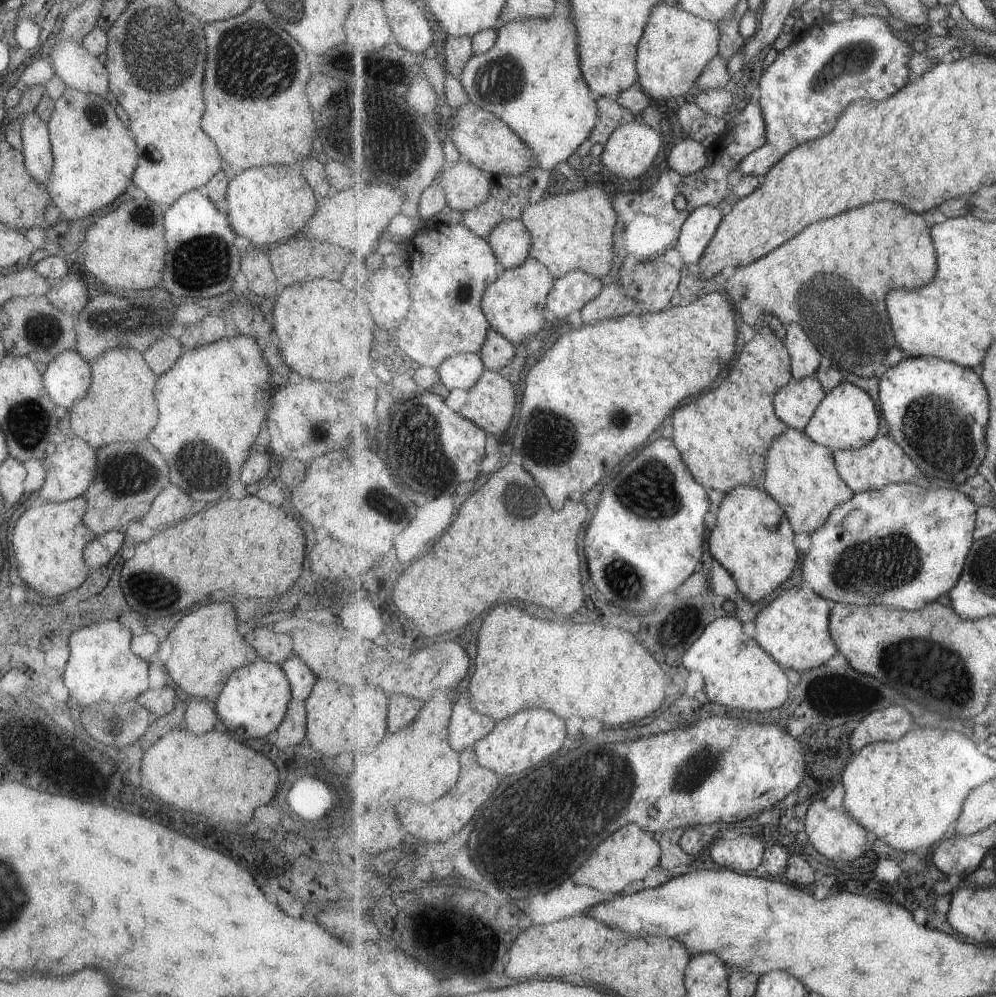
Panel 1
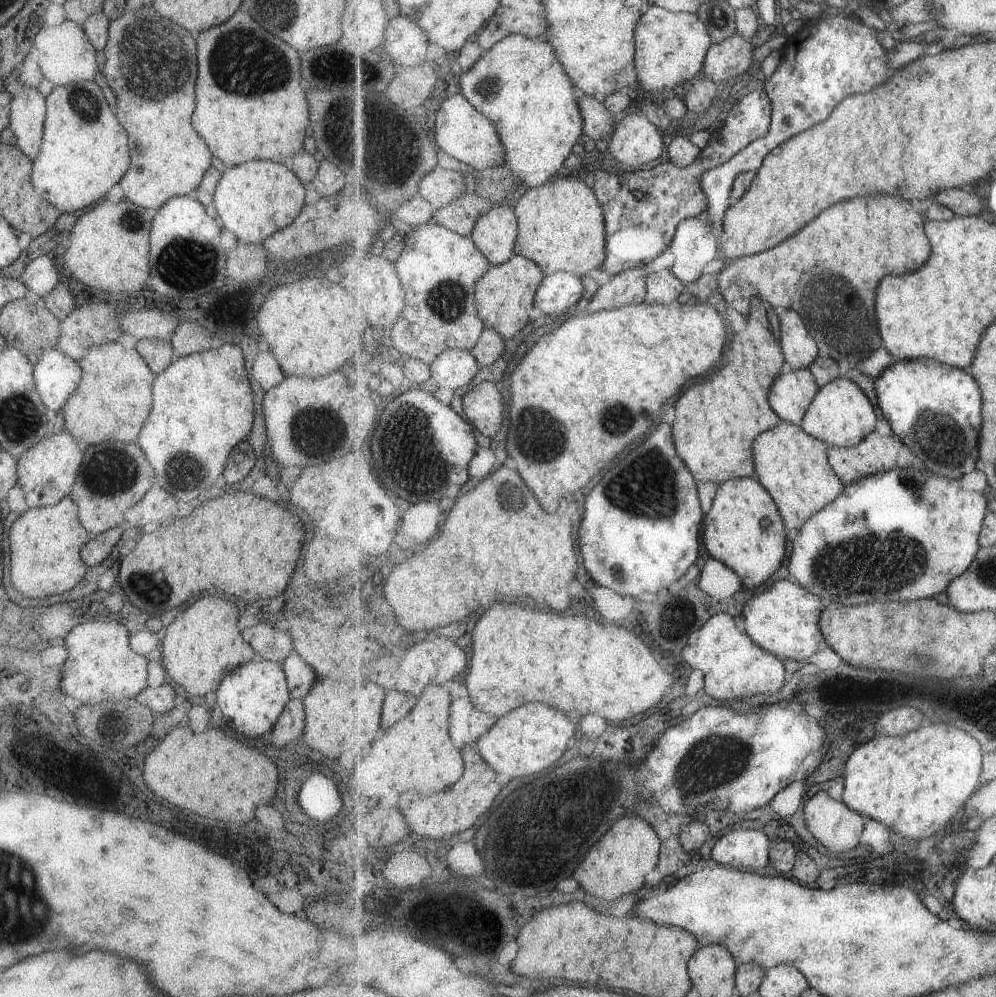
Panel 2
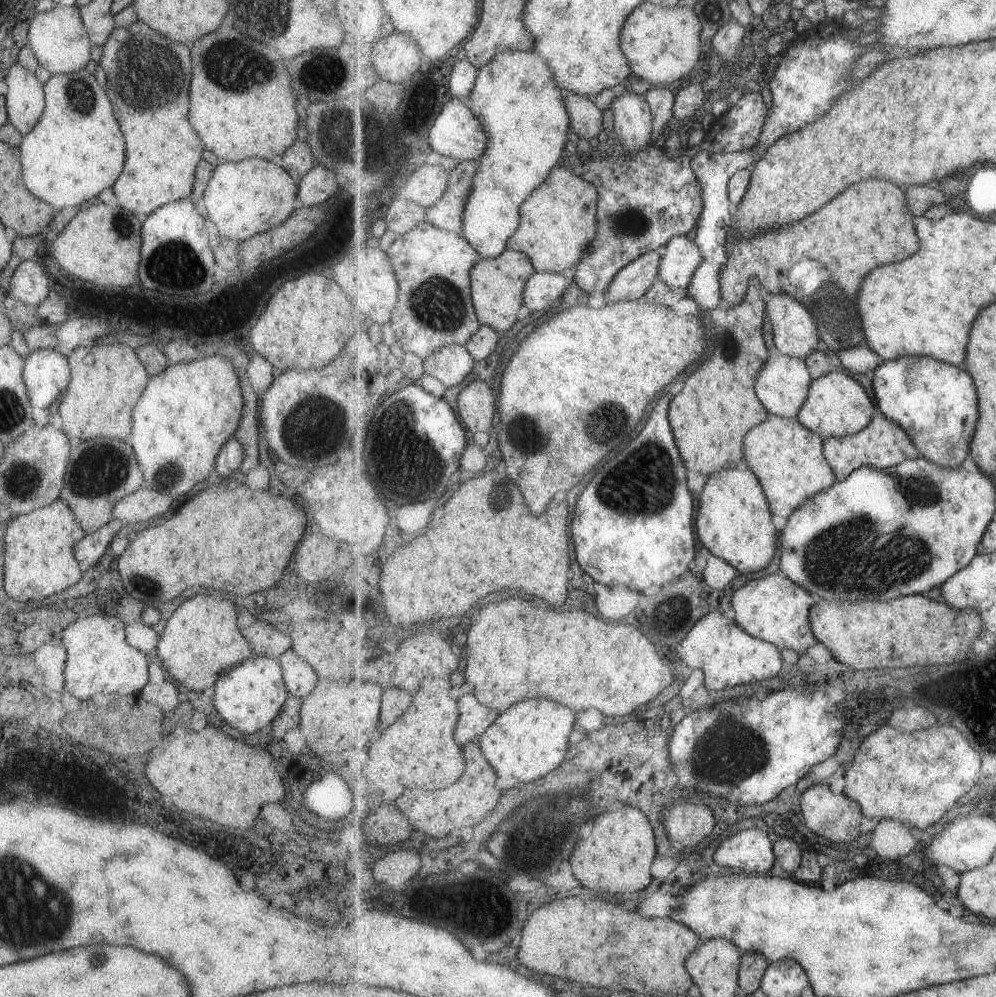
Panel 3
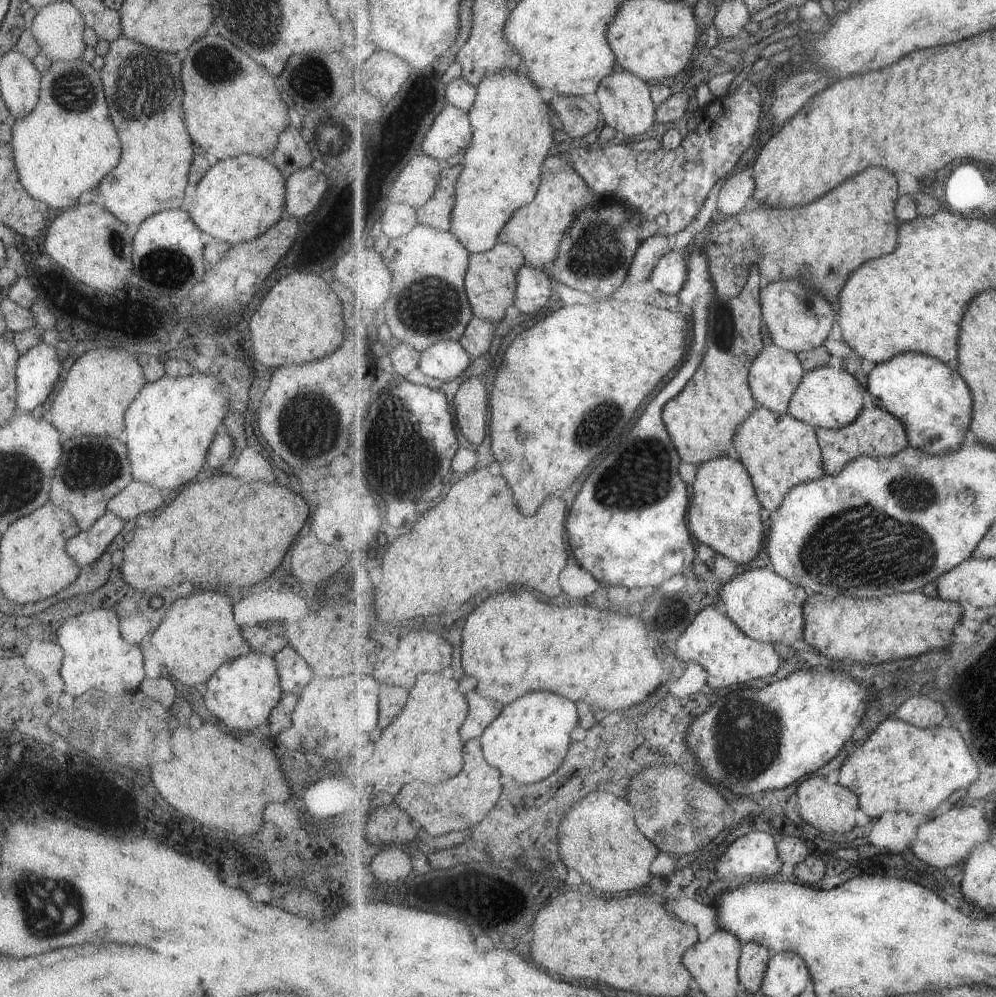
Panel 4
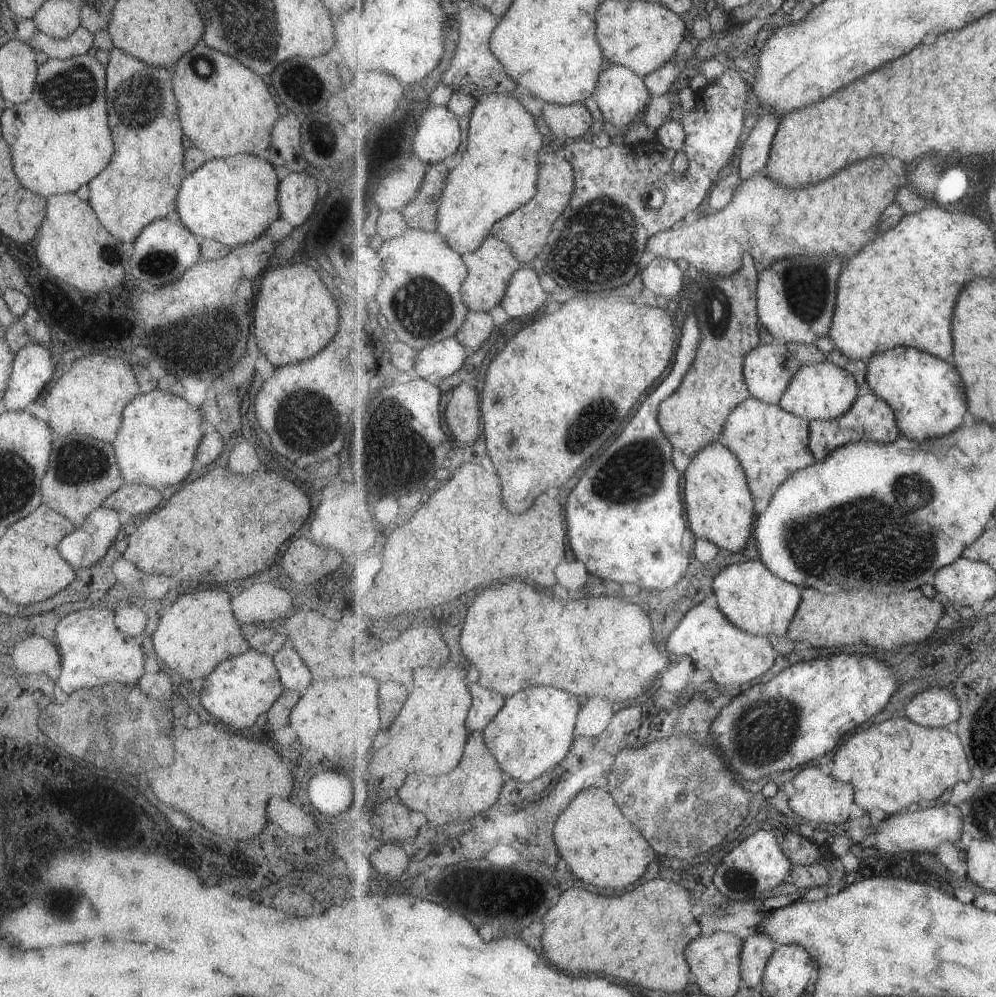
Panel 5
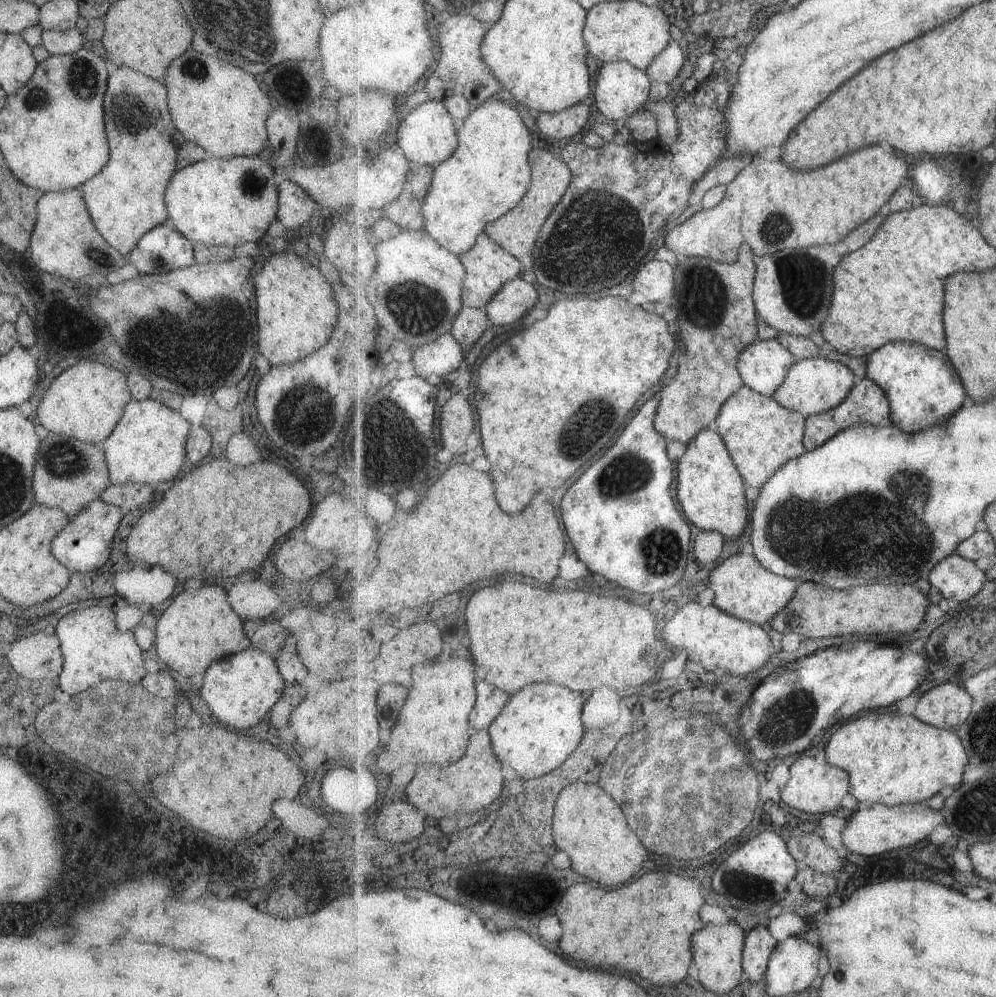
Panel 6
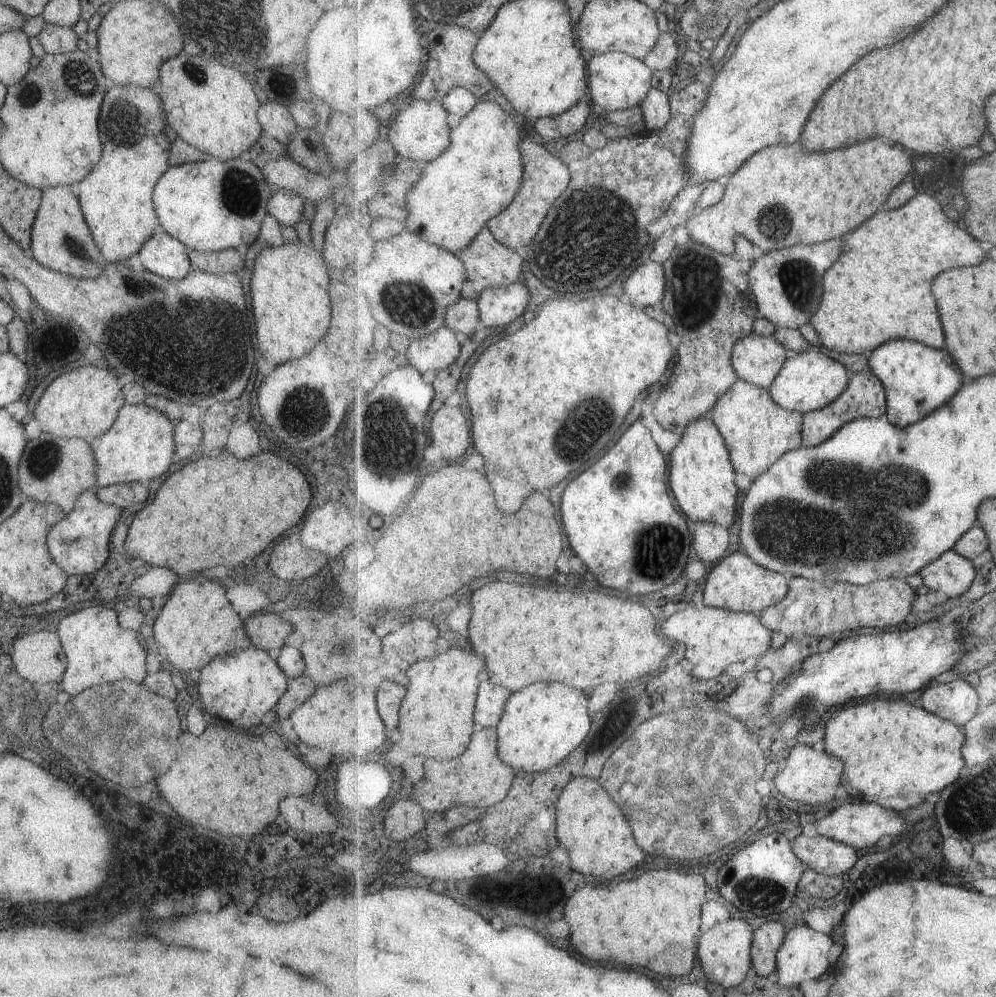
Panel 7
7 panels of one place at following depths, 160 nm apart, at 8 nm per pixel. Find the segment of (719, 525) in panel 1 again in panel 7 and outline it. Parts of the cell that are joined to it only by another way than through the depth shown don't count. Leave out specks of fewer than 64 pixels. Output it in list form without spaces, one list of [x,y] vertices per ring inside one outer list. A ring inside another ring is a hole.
[[[710,416],[693,421],[685,429],[679,444],[673,448],[670,455],[670,485],[673,487],[674,496],[677,497],[679,508],[690,518],[693,525],[709,521],[727,529],[735,524],[740,492],[735,482],[736,473],[725,437]]]

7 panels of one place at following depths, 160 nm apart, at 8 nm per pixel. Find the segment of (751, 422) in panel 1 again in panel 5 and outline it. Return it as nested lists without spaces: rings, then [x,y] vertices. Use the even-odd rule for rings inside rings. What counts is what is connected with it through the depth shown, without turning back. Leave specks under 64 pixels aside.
[[[749,251],[744,252],[743,260],[743,266],[734,275],[720,277],[701,271],[701,280],[699,282],[695,280],[695,284],[691,286],[689,304],[693,304],[697,310],[703,338],[698,348],[698,356],[695,357],[695,362],[685,375],[679,390],[669,395],[669,398],[660,404],[662,429],[669,440],[673,442],[674,449],[681,450],[691,458],[706,446],[717,443],[721,434],[724,434],[724,426],[733,410],[752,395],[745,380],[744,362],[748,354],[760,345],[759,326],[757,326],[760,321],[760,314],[758,313],[760,274],[757,266],[755,266],[756,258]]]

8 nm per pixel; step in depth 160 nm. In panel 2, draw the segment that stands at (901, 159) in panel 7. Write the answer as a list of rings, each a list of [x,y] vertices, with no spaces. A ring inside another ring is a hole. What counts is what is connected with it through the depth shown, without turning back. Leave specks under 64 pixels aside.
[[[871,194],[871,196],[863,196],[863,198],[853,198],[849,202],[841,202],[841,206],[831,206],[829,210],[825,210],[825,214],[821,214],[819,218],[815,218],[809,226],[805,226],[798,233],[792,237],[784,240],[780,245],[770,248],[768,251],[763,251],[748,257],[740,258],[734,261],[726,269],[722,269],[717,275],[717,283],[719,284],[718,292],[729,303],[729,306],[737,310],[743,316],[750,314],[750,302],[753,297],[759,296],[769,306],[773,307],[777,312],[797,311],[805,321],[805,324],[811,329],[811,334],[814,335],[816,341],[821,346],[821,358],[834,358],[836,361],[845,358],[850,367],[856,367],[864,360],[867,360],[884,346],[884,338],[880,333],[880,324],[878,323],[878,316],[876,311],[877,288],[879,282],[887,276],[887,274],[909,274],[909,272],[917,272],[931,256],[931,240],[927,238],[925,230],[925,220],[923,215],[919,214],[907,200],[897,198],[897,196],[887,196],[887,194]],[[648,266],[618,272],[610,282],[597,288],[586,306],[586,314],[645,302],[650,274]],[[815,272],[810,280],[805,285],[805,274]]]

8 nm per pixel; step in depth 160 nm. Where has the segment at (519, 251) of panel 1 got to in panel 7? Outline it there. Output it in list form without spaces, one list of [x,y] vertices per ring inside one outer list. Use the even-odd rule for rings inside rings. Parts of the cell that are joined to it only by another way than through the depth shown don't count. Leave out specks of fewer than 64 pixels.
[[[482,99],[466,117],[454,122],[452,145],[440,157],[425,166],[421,180],[410,192],[411,196],[408,196],[411,216],[408,216],[405,222],[406,228],[451,252],[465,250],[493,217],[501,214],[516,200],[524,180],[521,141],[521,130],[511,115],[495,101]]]

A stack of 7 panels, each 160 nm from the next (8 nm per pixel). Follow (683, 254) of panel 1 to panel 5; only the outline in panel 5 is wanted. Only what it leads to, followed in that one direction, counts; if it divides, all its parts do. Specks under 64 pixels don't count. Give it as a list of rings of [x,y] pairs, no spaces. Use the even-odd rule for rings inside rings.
[[[655,256],[642,270],[643,286],[650,288],[655,295],[675,298],[683,290],[683,272],[675,259]]]

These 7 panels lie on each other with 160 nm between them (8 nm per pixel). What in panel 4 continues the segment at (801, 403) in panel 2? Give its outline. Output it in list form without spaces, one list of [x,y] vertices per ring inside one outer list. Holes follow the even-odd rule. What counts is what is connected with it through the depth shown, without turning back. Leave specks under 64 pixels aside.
[[[774,342],[765,346],[760,352],[760,356],[753,361],[749,375],[750,385],[759,406],[767,407],[779,414],[787,413],[793,395],[796,393],[801,381],[804,380],[806,372],[799,354],[785,350]]]

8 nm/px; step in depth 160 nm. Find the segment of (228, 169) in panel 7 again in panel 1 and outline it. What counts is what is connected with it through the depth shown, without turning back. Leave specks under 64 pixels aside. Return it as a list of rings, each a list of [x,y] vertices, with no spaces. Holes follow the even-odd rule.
[[[291,165],[243,170],[241,174],[233,176],[225,192],[231,230],[238,236],[245,236],[250,246],[262,249],[300,235],[307,218],[311,218],[317,208],[313,190],[305,182],[299,168]]]

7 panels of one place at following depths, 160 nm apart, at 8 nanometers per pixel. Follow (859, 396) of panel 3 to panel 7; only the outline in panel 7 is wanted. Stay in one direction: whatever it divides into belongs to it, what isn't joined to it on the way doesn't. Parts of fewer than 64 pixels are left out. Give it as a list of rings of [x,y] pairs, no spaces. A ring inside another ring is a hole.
[[[811,349],[804,353],[792,353],[770,386],[769,392],[779,406],[789,411],[810,413],[836,401],[848,388],[852,375],[841,362],[829,358],[817,349]]]

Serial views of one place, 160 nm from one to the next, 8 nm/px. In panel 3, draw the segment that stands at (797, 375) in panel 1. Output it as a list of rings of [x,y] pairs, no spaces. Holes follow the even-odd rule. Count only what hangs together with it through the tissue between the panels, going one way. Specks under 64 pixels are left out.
[[[771,294],[767,304],[777,351],[800,359],[817,351],[822,339],[819,327],[803,300],[788,294]]]

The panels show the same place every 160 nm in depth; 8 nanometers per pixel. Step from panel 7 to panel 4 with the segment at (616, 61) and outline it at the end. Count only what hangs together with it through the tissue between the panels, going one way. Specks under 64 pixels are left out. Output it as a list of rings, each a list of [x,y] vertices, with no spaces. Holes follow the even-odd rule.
[[[616,69],[595,92],[600,103],[600,110],[607,125],[611,125],[627,141],[645,137],[656,119],[656,103],[652,99],[652,89],[647,81],[632,72]]]

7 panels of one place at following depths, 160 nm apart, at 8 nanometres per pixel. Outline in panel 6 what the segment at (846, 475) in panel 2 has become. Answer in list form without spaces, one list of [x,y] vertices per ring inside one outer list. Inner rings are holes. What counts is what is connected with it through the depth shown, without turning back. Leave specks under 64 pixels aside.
[[[864,378],[858,380],[849,396],[835,409],[807,416],[804,443],[808,451],[823,446],[844,430],[851,429],[855,425],[893,426],[892,406],[886,392],[874,380]]]

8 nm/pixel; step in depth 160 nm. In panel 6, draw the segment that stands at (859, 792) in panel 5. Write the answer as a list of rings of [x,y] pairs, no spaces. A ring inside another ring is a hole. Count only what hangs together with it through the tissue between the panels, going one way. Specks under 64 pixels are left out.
[[[869,710],[834,732],[824,750],[824,760],[850,774],[850,794],[859,802],[895,806],[927,802],[943,788],[961,784],[969,754],[959,734],[941,730],[912,715],[893,716]]]

